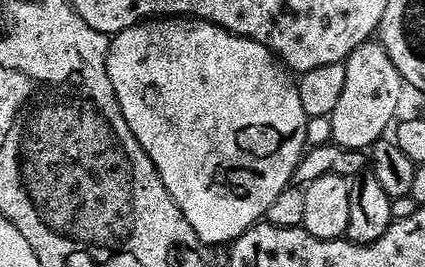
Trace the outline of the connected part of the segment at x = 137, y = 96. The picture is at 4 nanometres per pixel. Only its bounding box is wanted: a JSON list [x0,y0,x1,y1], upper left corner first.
[106,19,308,246]

